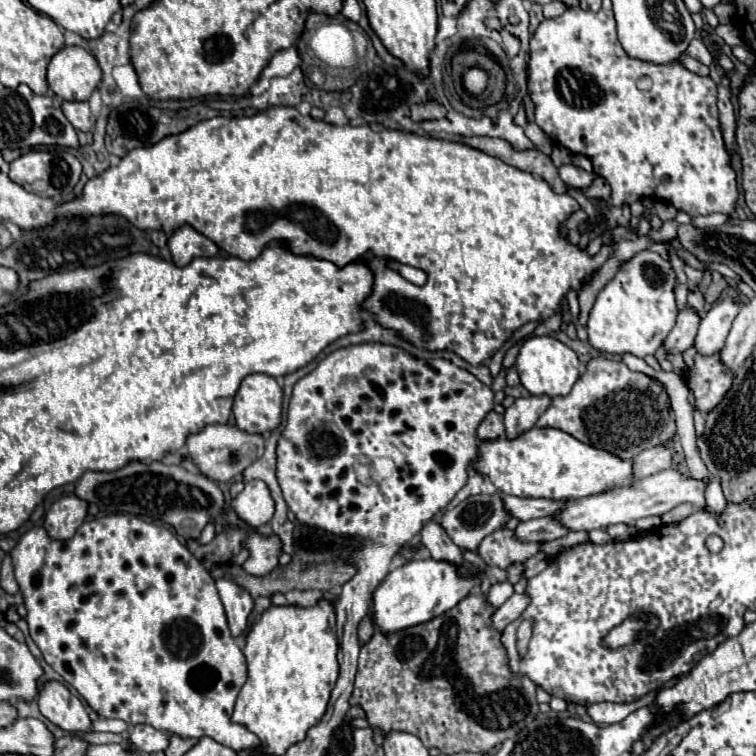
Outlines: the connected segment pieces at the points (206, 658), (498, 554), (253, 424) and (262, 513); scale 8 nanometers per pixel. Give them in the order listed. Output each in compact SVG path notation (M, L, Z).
M121 513L121 515L105 515L101 519L85 521L77 533L67 539L67 541L53 541L45 533L43 527L35 527L29 533L25 533L19 541L17 547L11 551L13 557L13 567L15 567L15 579L19 583L19 589L25 599L27 607L27 623L29 623L29 635L37 643L37 647L43 653L43 659L71 685L77 689L77 693L87 701L87 705L97 711L101 717L115 717L123 719L129 725L141 725L147 723L159 731L179 735L183 739L201 739L201 737L211 737L221 745L227 745L235 751L249 751L251 747L259 745L259 739L249 733L245 727L231 723L231 713L233 705L237 699L239 689L245 683L245 657L241 649L235 645L229 629L227 629L227 619L223 611L223 603L217 595L215 581L209 575L205 567L195 559L195 555L179 543L179 539L167 529L167 527L157 527L153 523L147 523L139 519L137 515L131 513Z
M497 529L487 535L475 553L487 563L507 569L513 563L525 563L539 551L539 543L521 543L515 539L515 533L509 529Z
M247 375L235 395L233 415L237 427L245 433L265 435L281 423L283 391L269 375Z
M261 481L245 483L245 489L231 501L231 507L249 527L261 527L271 523L275 511L271 491Z

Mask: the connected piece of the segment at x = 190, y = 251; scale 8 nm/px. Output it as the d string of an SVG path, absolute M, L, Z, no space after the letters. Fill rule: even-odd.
M189 225L177 229L169 237L167 245L171 251L171 259L173 263L177 263L177 267L183 267L195 257L217 257L219 255L219 247Z

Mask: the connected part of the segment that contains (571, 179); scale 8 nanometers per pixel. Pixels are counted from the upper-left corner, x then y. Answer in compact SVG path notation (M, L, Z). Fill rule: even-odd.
M563 165L559 167L559 177L569 185L569 187L575 187L575 189L585 189L593 183L595 179L595 173L589 173L585 169L579 169L575 165Z

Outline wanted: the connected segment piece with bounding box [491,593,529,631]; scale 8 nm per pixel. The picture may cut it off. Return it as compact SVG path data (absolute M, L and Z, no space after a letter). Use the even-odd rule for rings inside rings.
M513 593L493 615L491 615L491 627L495 631L503 631L511 621L515 621L521 611L527 607L529 603L529 597L527 595L517 595Z

